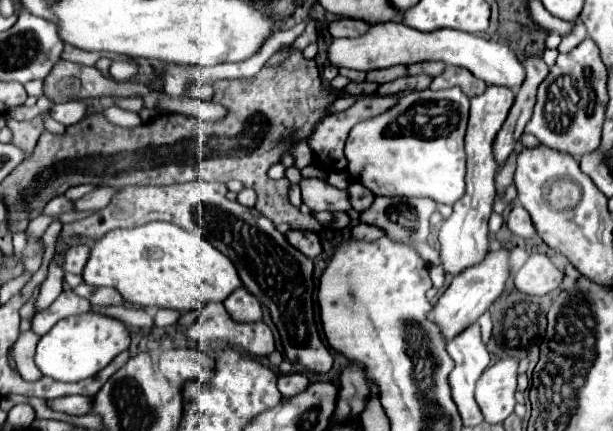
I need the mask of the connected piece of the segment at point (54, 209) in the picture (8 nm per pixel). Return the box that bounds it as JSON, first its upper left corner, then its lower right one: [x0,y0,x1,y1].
[42,195,74,219]

